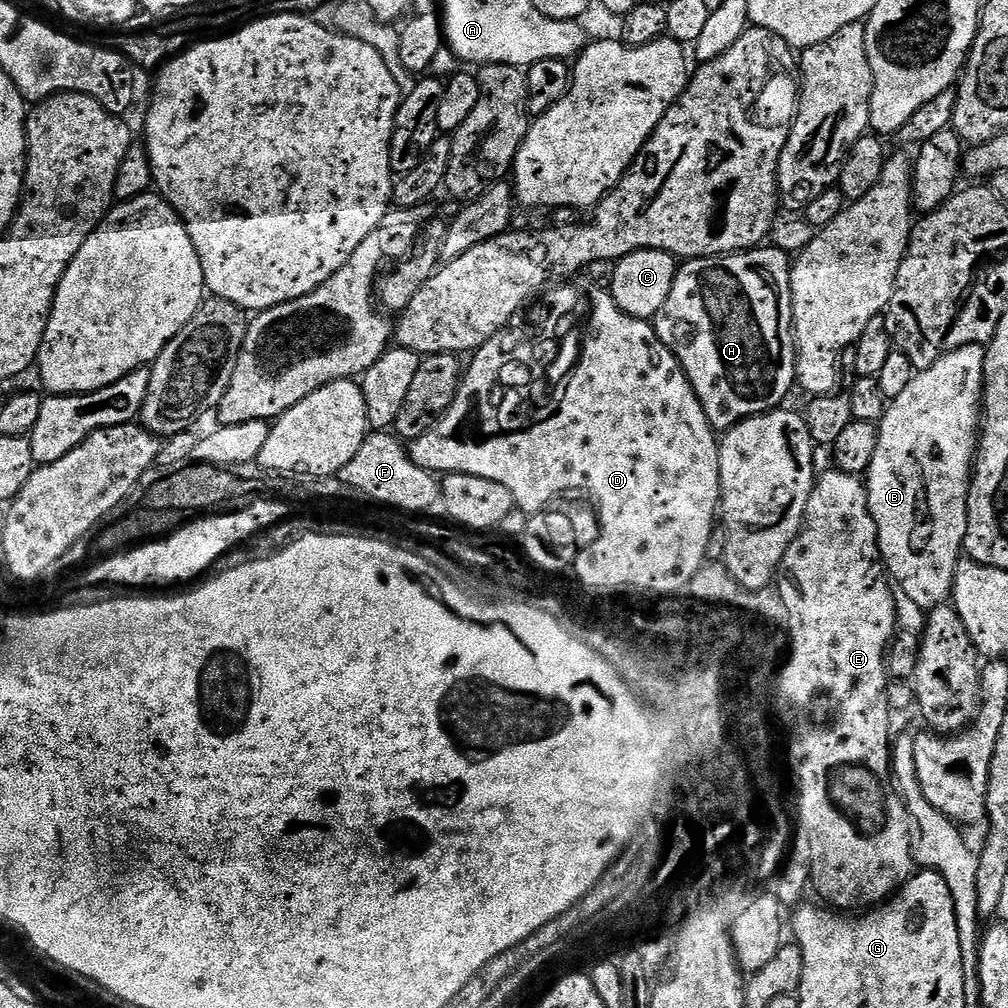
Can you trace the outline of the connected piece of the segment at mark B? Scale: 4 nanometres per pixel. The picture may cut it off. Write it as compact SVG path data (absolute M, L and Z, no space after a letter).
M979 344L962 346L950 354L946 354L934 366L917 371L912 377L910 386L898 394L898 398L891 401L884 409L878 427L878 450L874 450L874 462L870 462L866 473L866 487L868 489L868 505L870 514L876 523L878 530L878 542L880 543L880 558L884 562L885 569L893 581L898 585L899 591L904 592L918 606L925 610L931 610L947 605L952 594L952 583L956 577L956 567L962 559L964 535L968 525L968 487L972 484L974 461L978 451L978 433L982 428L982 401L984 398L984 354L985 349Z

